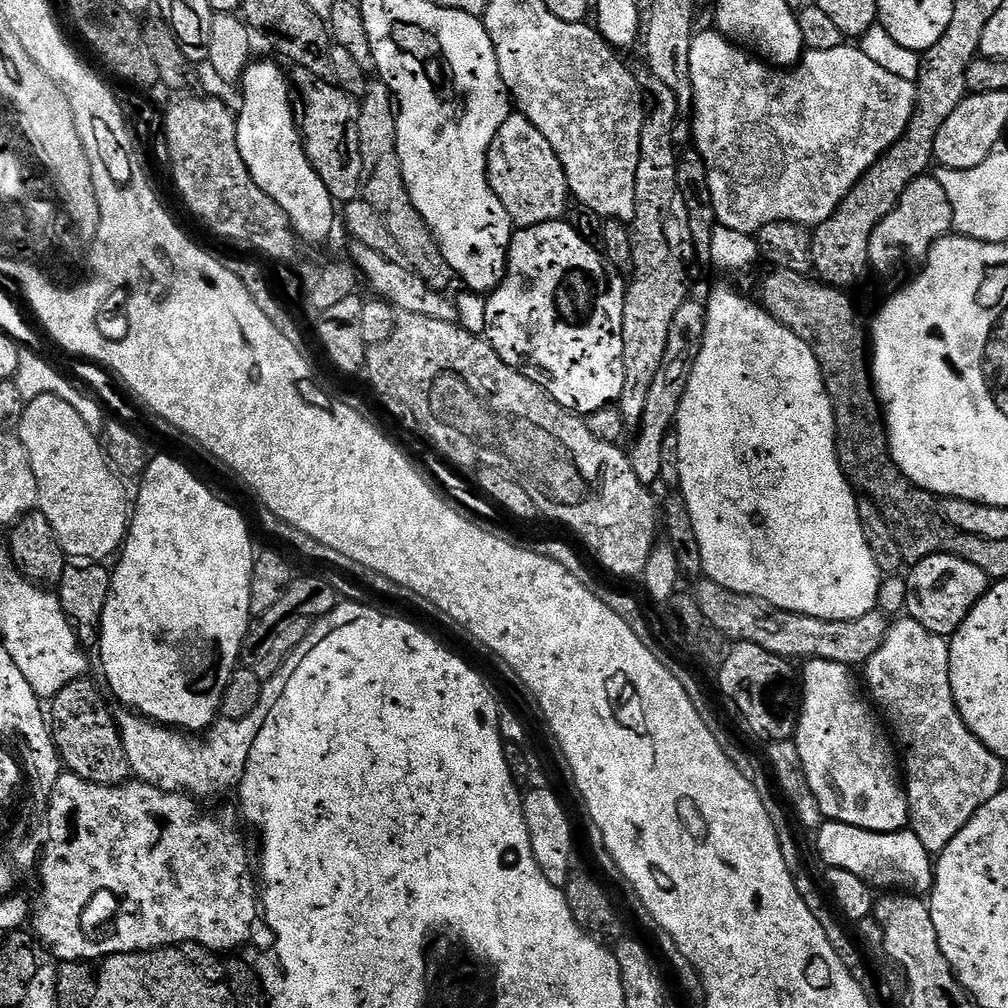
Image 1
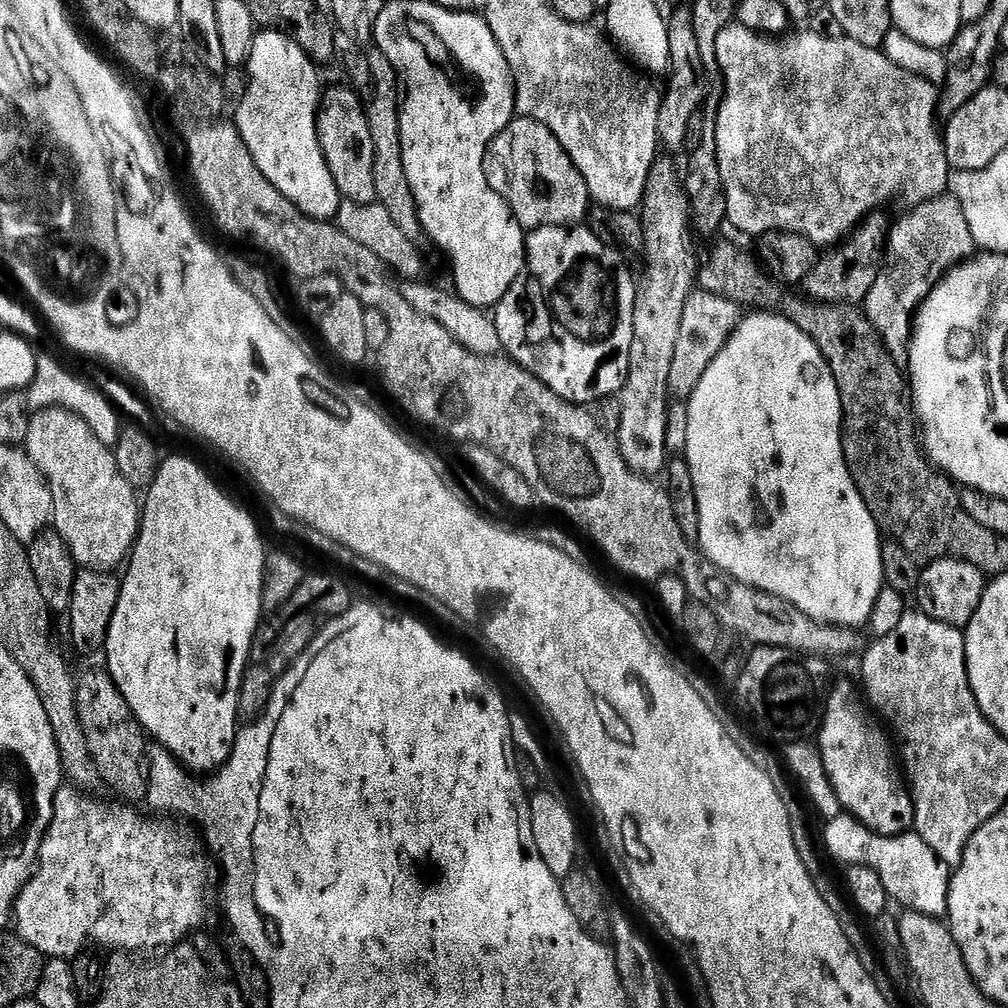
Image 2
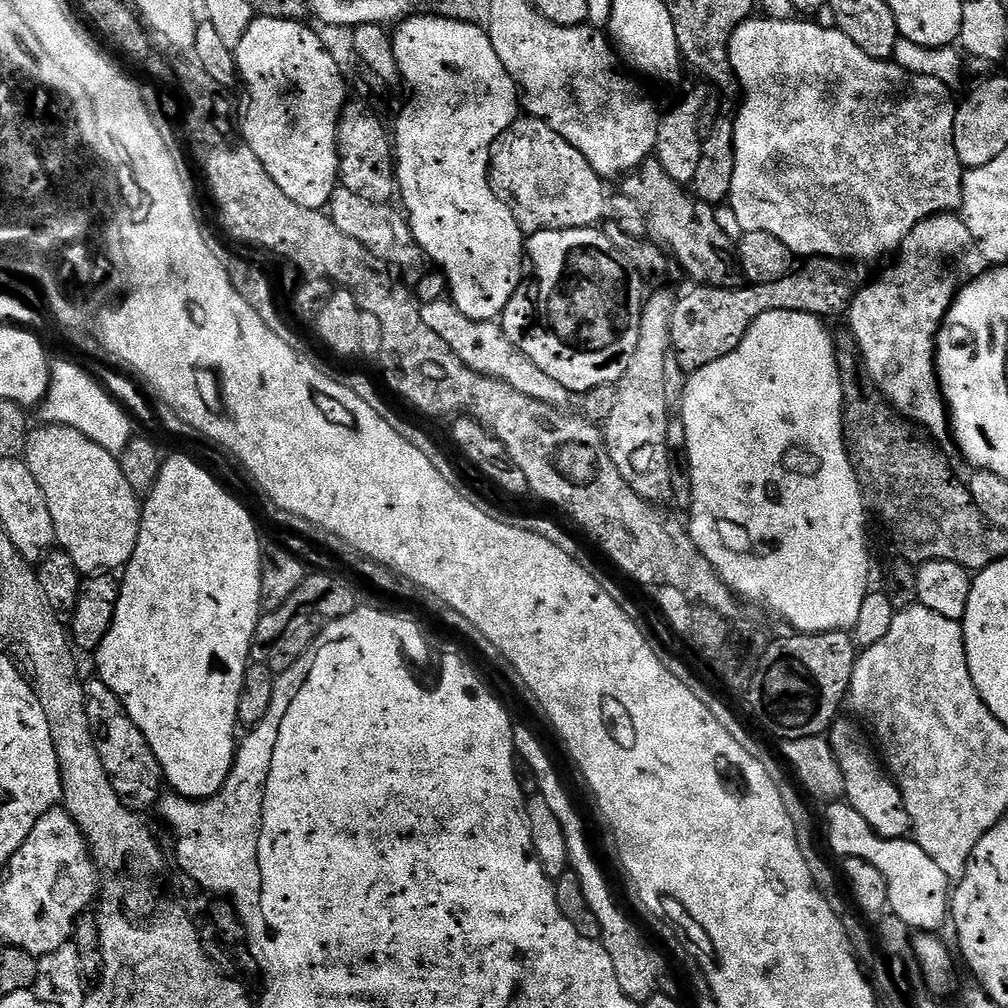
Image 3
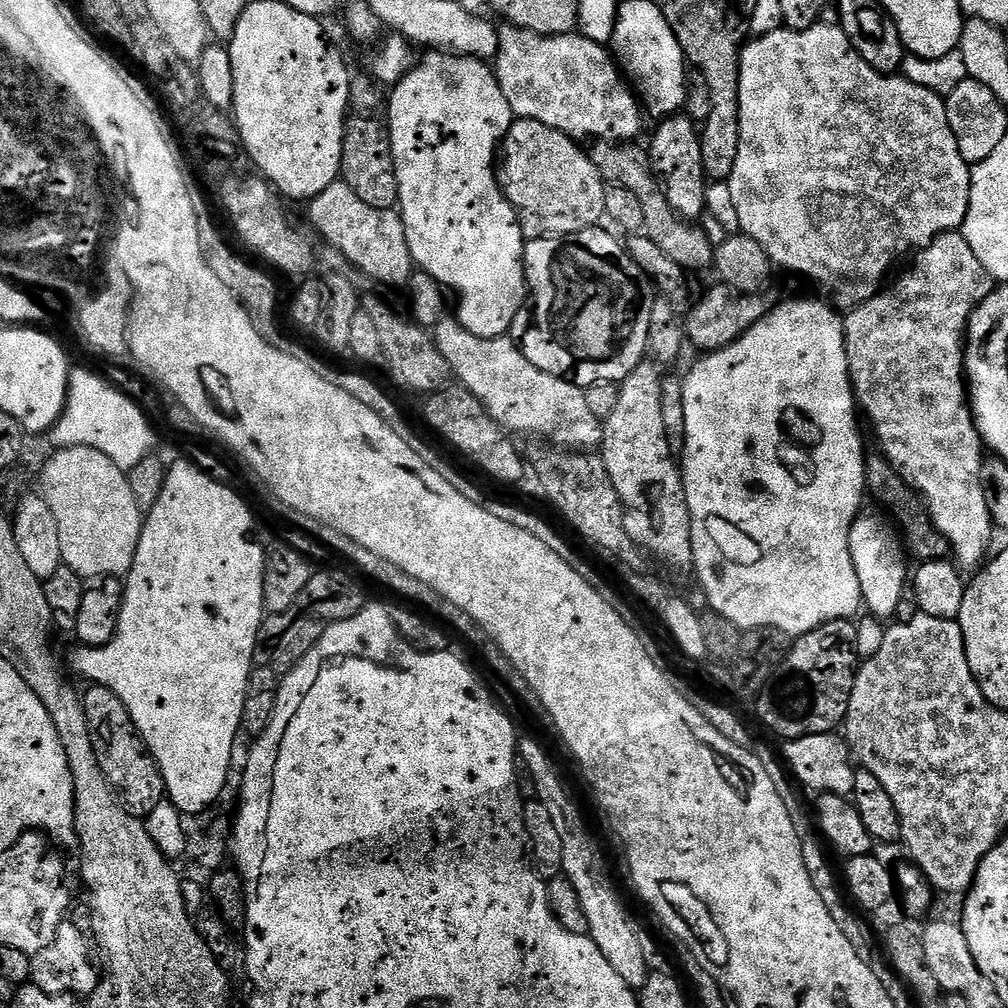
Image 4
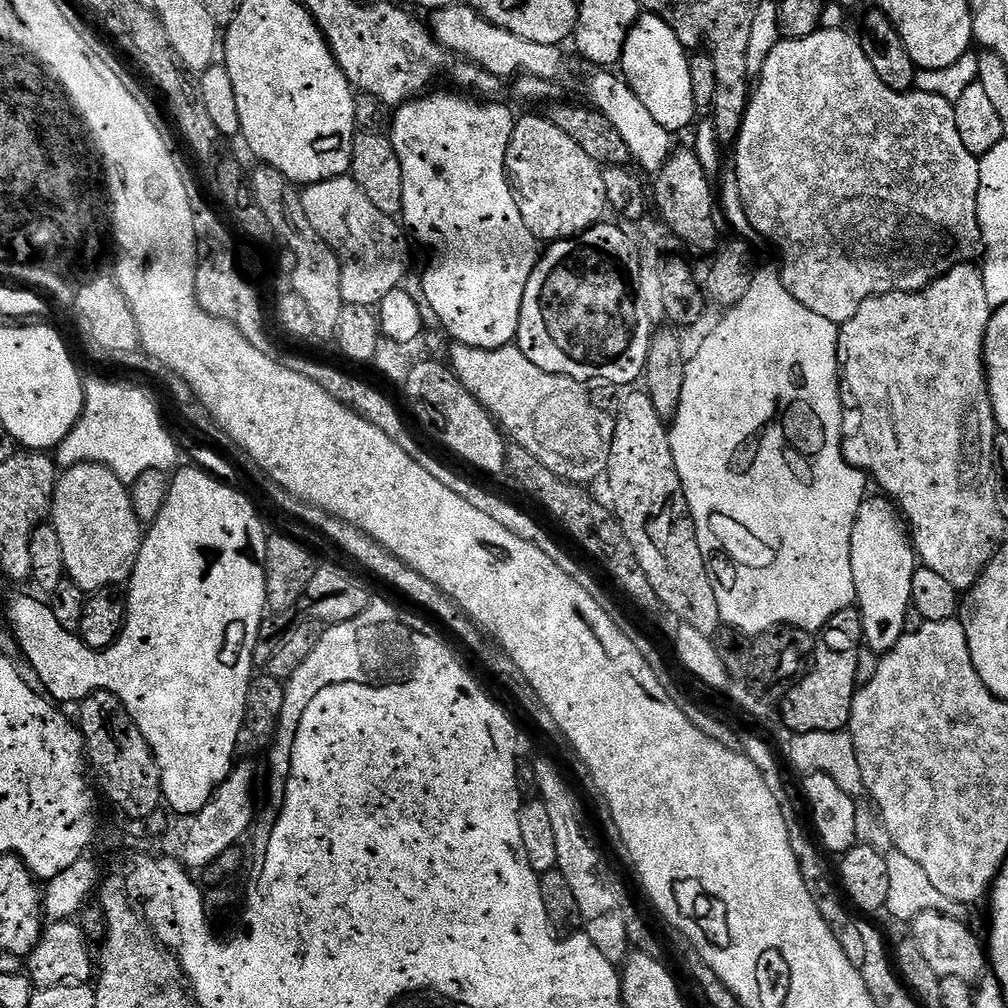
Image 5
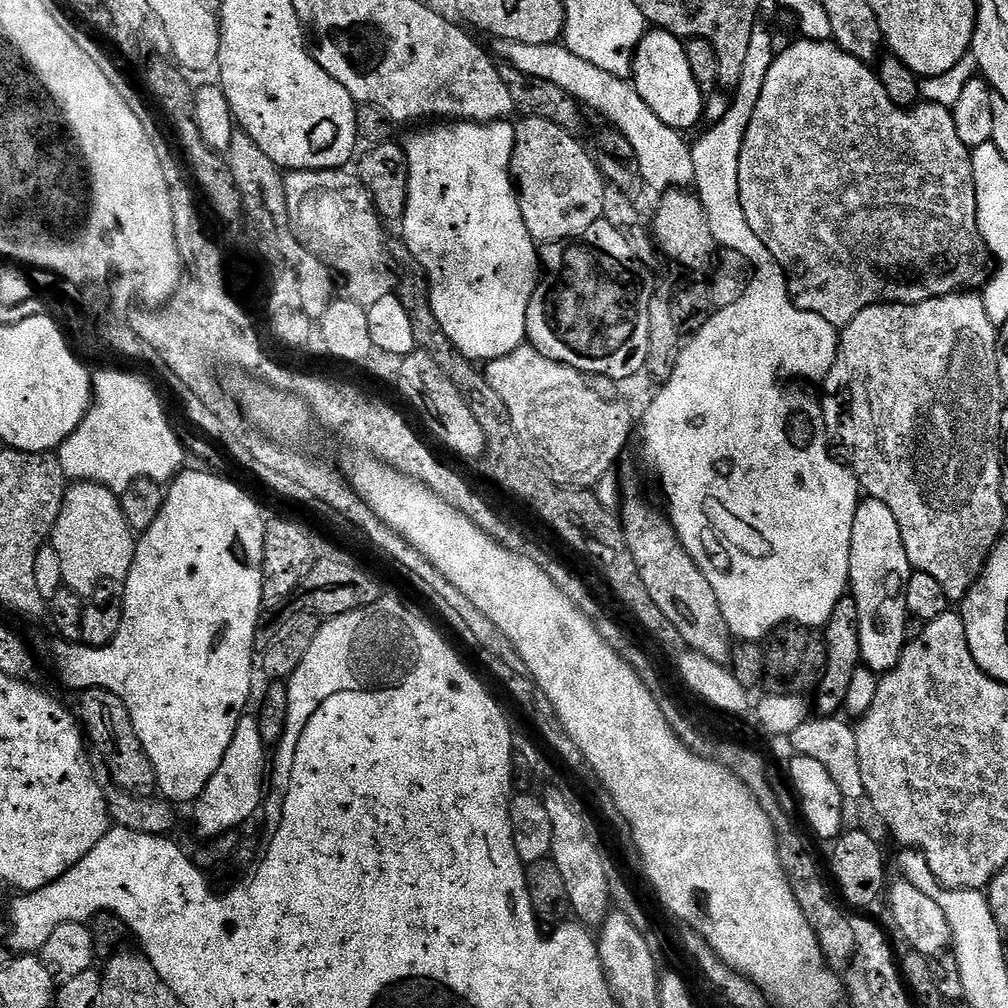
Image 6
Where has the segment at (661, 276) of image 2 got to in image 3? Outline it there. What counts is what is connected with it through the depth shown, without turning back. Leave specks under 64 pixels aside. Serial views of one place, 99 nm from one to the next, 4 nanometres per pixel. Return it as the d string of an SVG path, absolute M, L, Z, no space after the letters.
M656 292L653 296L651 293L645 299L638 350L634 350L634 359L630 361L626 374L622 374L620 381L615 384L618 398L614 401L614 414L610 414L608 423L602 428L604 444L608 448L614 466L618 466L618 474L622 474L622 478L628 483L630 490L634 490L634 494L657 506L672 499L670 463L667 457L667 426L670 415L666 406L665 365L668 354L673 351L671 320L674 318L676 301L677 297L671 296L668 292Z

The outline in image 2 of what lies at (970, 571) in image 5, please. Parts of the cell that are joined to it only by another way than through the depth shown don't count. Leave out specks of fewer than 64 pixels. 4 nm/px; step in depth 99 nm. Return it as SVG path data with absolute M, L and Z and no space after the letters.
M951 194L922 201L908 210L897 224L895 221L891 225L884 265L862 307L886 350L897 362L908 359L916 313L924 299L951 268L964 263L976 251L970 222L966 222L962 206Z

